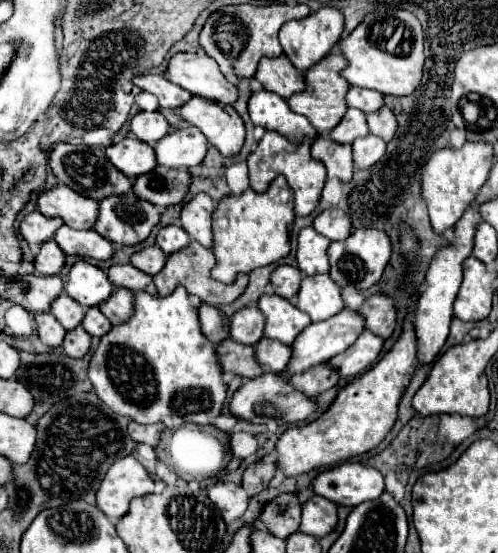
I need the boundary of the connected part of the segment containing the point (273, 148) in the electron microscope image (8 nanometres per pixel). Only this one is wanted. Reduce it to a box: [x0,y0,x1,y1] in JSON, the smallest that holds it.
[247,131,325,217]

